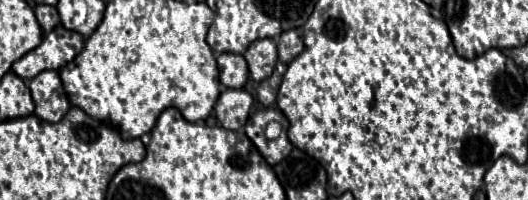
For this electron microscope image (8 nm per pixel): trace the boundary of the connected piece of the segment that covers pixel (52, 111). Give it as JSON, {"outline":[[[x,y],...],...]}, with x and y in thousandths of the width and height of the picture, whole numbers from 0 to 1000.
{"outline":[[[108,355],[74,365],[55,405],[55,445],[66,505],[66,575],[93,615],[116,605],[134,535]]]}

